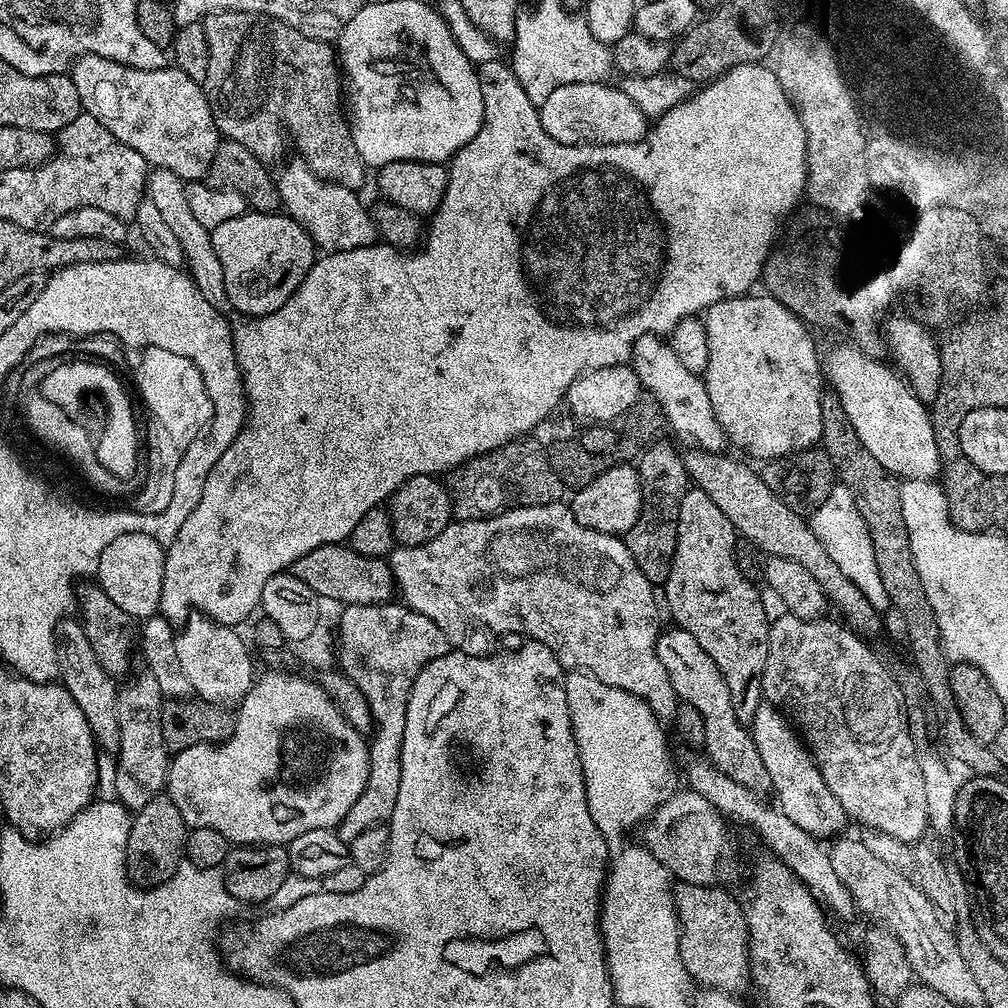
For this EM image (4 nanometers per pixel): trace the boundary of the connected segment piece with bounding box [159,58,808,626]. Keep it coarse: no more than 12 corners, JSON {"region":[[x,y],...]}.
{"region":[[499,58],[422,246],[232,328],[159,615],[240,626],[410,478],[761,279],[771,68],[563,144]]}

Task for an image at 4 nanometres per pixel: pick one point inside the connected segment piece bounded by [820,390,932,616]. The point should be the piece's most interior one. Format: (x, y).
(874, 489)

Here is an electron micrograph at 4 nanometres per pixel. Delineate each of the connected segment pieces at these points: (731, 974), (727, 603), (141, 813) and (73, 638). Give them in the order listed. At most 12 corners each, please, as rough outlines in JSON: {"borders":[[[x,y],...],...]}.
{"borders":[[[681,883],[680,957],[700,986],[750,984],[748,923],[721,886]],[[689,487],[662,585],[746,726],[762,702],[770,615],[738,533]],[[156,795],[132,816],[127,870],[140,886],[185,859],[180,809]],[[83,625],[56,628],[60,682],[99,749],[117,755],[117,687]]]}

